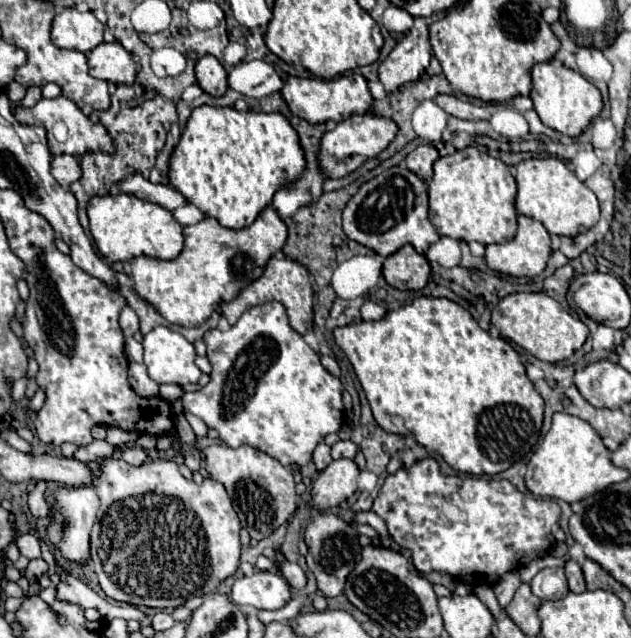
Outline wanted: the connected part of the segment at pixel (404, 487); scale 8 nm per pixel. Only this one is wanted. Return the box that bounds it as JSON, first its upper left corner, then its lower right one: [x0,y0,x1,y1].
[372,459,560,587]

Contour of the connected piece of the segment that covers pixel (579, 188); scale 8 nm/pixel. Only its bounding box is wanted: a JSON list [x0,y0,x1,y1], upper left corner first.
[516,157,600,237]

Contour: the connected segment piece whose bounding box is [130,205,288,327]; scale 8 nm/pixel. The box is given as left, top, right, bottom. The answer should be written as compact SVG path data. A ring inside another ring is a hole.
M272 205L262 209L256 221L244 229L226 229L216 219L206 217L192 227L184 227L184 249L176 259L162 261L146 255L132 259L130 261L132 279L136 281L134 289L142 299L150 301L158 309L158 313L162 313L170 323L182 327L202 325L210 317L210 313L220 307L222 301L232 301L246 285L250 285L262 275L268 259L286 245L286 237L288 237L288 227Z

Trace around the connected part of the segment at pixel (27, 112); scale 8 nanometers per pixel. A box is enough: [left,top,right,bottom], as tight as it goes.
[14,97,114,155]

